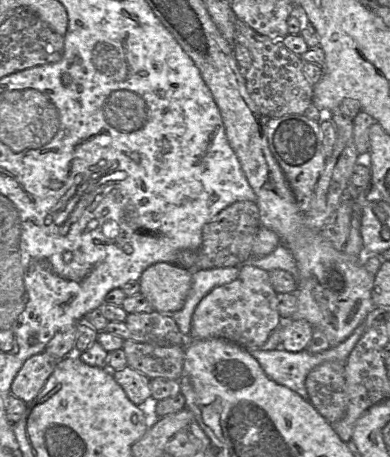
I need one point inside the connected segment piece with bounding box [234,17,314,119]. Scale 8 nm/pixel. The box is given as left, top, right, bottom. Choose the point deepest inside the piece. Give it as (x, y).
(275, 81)

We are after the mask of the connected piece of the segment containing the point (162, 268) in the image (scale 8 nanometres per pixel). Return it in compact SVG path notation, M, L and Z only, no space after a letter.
M155 263L141 274L139 279L140 293L148 299L155 311L172 314L183 307L192 286L193 272L174 263Z

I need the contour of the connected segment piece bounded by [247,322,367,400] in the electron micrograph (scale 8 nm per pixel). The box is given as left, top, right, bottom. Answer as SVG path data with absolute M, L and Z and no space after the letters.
M364 322L359 324L355 330L340 344L334 347L330 347L327 350L320 353L310 353L303 350L300 352L289 352L284 349L277 348L275 350L261 350L261 349L247 349L250 354L259 362L261 368L265 374L278 384L286 386L292 391L300 395L304 400L309 400L309 395L305 387L305 379L309 372L316 366L322 364L326 361L342 361L346 362L349 354L353 350L354 346L365 333L367 329L365 328Z

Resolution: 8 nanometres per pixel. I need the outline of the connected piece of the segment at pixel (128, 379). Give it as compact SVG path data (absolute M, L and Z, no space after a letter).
M128 365L112 372L114 379L131 402L137 406L150 406L149 403L153 400L150 388L151 379Z

